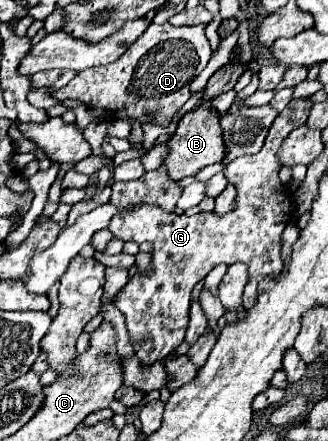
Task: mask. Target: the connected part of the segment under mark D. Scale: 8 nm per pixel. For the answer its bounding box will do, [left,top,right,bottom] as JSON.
[54,23,212,141]

